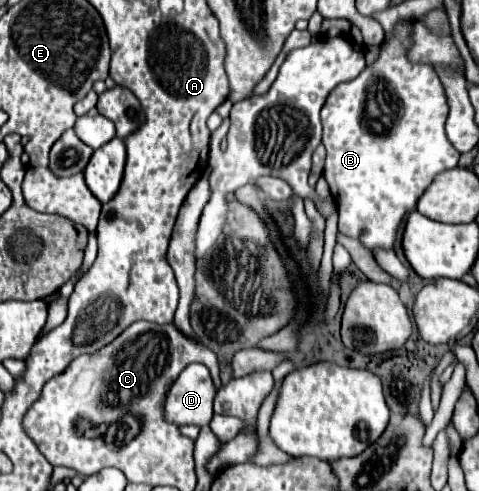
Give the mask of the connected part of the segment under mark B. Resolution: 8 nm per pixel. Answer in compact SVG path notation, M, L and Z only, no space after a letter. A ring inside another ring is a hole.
M398 21L392 29L392 35L390 37L384 37L382 45L380 45L380 55L378 59L366 67L356 79L348 81L348 83L342 83L338 85L326 99L324 107L322 107L322 127L324 127L324 133L322 133L322 143L328 151L326 155L326 167L324 167L324 179L328 181L330 185L330 191L332 191L332 197L338 201L338 211L340 211L340 221L338 221L338 229L350 237L358 237L370 251L374 247L384 247L384 249L392 249L394 245L394 239L396 239L396 231L398 231L398 225L400 221L404 219L404 215L408 211L414 211L416 209L416 201L418 197L424 193L424 189L432 183L432 179L446 171L446 169L454 169L458 165L458 157L460 153L452 147L452 143L448 141L446 133L444 133L444 123L446 123L446 117L448 117L448 105L446 105L446 99L442 95L442 83L438 81L438 75L436 71L426 65L426 63L412 63L408 59L408 49L412 47L412 21Z

